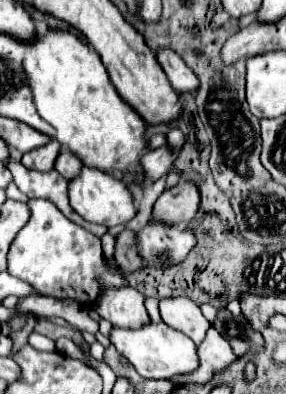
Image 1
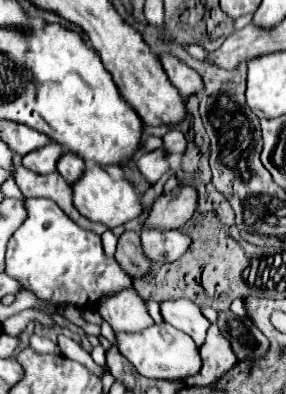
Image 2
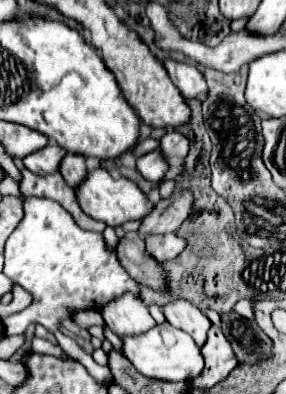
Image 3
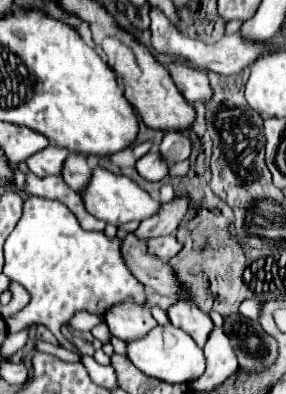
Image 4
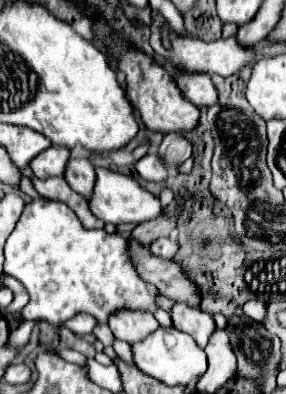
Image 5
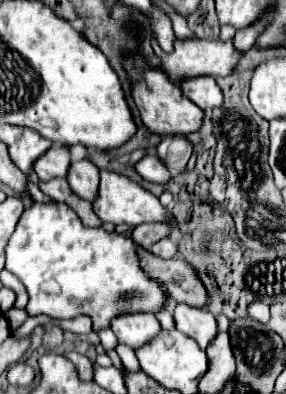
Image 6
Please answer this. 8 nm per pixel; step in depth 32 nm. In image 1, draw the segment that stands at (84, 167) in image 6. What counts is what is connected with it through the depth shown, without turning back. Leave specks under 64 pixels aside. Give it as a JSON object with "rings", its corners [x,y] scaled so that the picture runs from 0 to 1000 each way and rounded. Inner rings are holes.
{"rings":[[[210,376],[189,431],[203,431],[231,457],[245,457],[252,447],[280,442],[280,426],[287,426],[287,411],[266,401],[266,391],[238,386],[238,376]]]}

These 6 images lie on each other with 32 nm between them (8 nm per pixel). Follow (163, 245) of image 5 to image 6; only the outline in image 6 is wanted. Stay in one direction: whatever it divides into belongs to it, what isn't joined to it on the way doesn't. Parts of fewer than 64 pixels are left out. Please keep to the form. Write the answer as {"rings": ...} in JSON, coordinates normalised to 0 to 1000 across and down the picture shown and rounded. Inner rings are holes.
{"rings":[[[566,604],[566,609],[552,609],[552,614],[524,629],[524,640],[545,645],[545,650],[559,650],[559,655],[601,655],[601,650],[622,640],[622,624],[615,624],[615,614],[601,614],[594,604]]]}

